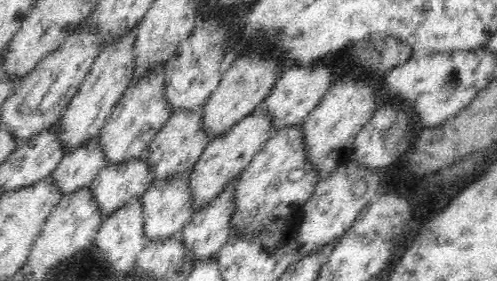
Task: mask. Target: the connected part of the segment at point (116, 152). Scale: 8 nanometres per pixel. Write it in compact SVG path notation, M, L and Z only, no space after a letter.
M163 62L161 66L149 70L143 78L133 79L115 108L110 112L107 124L103 126L98 138L108 164L127 162L131 158L147 158L150 153L148 146L159 130L165 126L166 120L172 113L164 96L165 67L166 62Z

